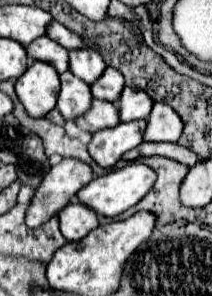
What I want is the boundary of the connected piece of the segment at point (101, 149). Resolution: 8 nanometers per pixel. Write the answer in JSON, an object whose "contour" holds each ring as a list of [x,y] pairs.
{"contour":[[[134,120],[96,132],[92,136],[92,142],[88,144],[90,156],[100,166],[114,166],[122,158],[122,154],[126,154],[142,142],[144,124],[146,120]]]}

